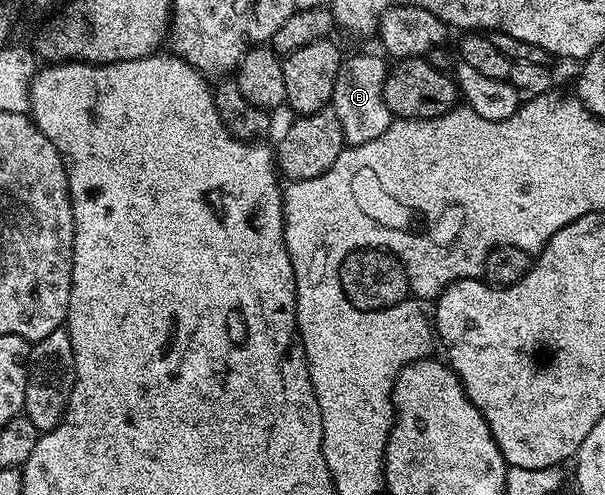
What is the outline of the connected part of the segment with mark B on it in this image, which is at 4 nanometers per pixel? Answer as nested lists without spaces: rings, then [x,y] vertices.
[[[374,53],[347,56],[340,71],[336,71],[336,87],[330,96],[330,105],[340,119],[347,146],[372,143],[372,139],[380,139],[380,135],[384,135],[390,126],[392,114],[388,111],[388,103],[384,103],[388,61],[385,56],[382,57],[377,57]]]

